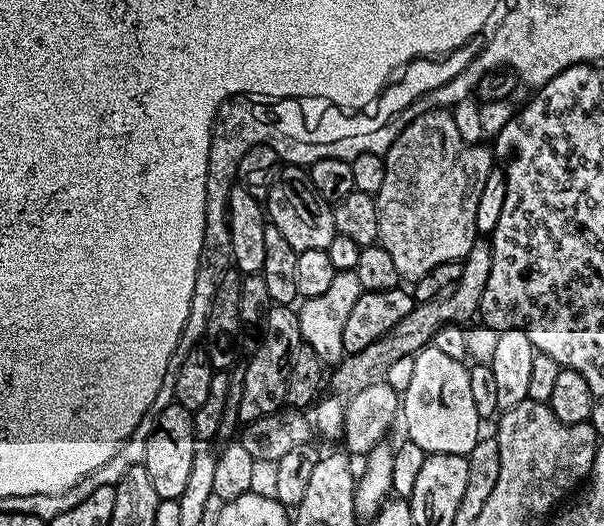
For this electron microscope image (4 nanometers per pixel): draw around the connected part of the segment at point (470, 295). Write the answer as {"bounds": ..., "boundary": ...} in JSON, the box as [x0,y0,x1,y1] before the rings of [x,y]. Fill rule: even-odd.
{"bounds":[329,240,491,395],"boundary":[[[476,240],[474,247],[467,253],[462,260],[463,270],[458,282],[450,291],[444,292],[442,295],[433,298],[429,302],[416,304],[413,311],[409,311],[409,315],[405,315],[405,319],[401,319],[401,323],[397,323],[397,327],[393,327],[381,339],[377,339],[377,343],[369,343],[369,347],[365,347],[365,351],[357,351],[344,356],[338,365],[334,366],[329,373],[329,389],[331,385],[332,394],[350,395],[357,391],[365,391],[365,387],[373,387],[373,383],[384,380],[390,365],[397,363],[397,359],[405,359],[426,349],[432,344],[435,333],[442,325],[454,325],[456,323],[467,323],[470,317],[474,318],[479,312],[479,304],[481,303],[481,295],[485,291],[485,283],[489,283],[489,267],[491,266],[491,246],[486,240]]]}

